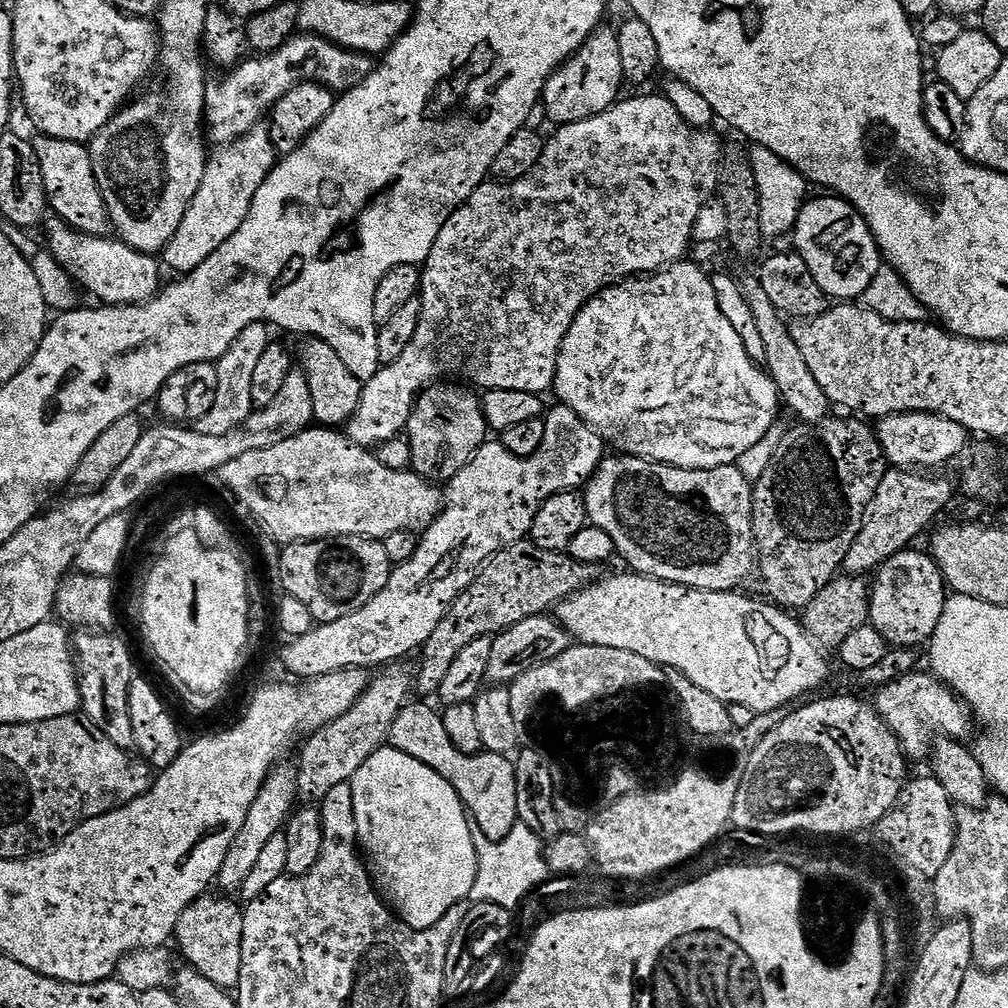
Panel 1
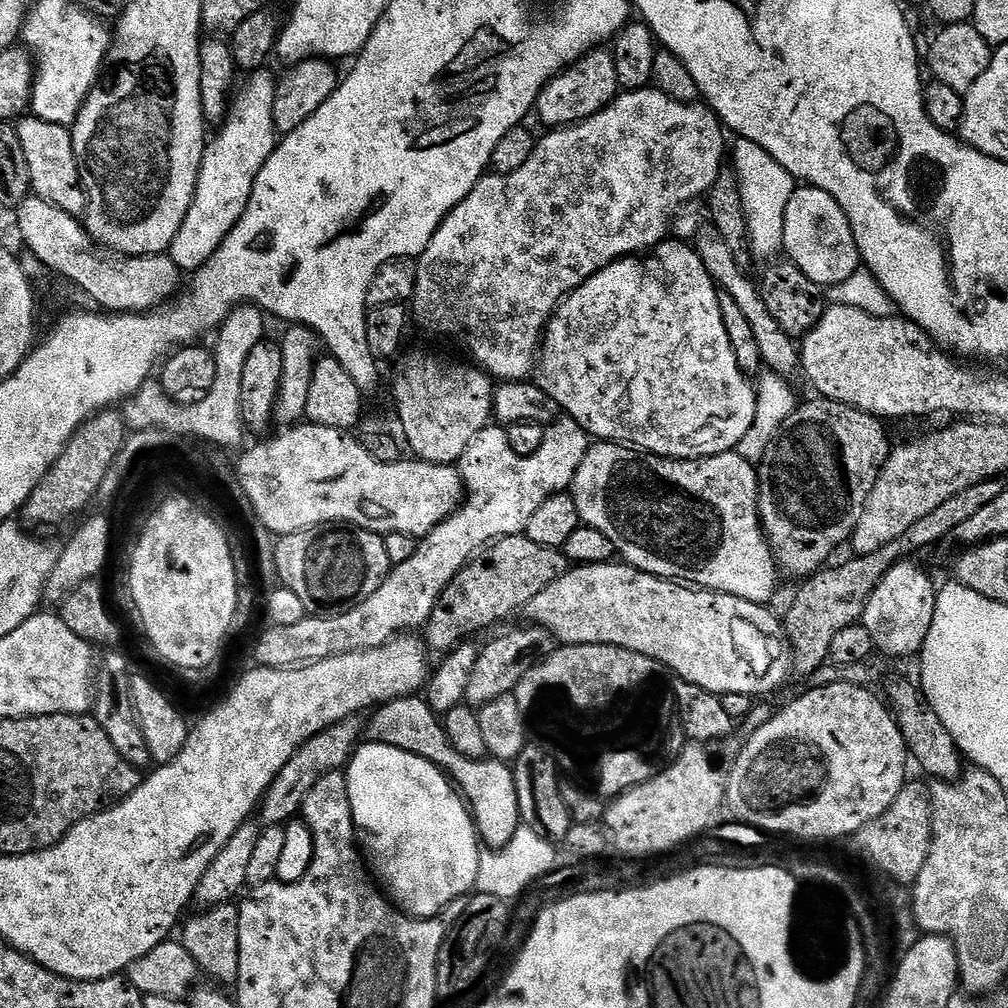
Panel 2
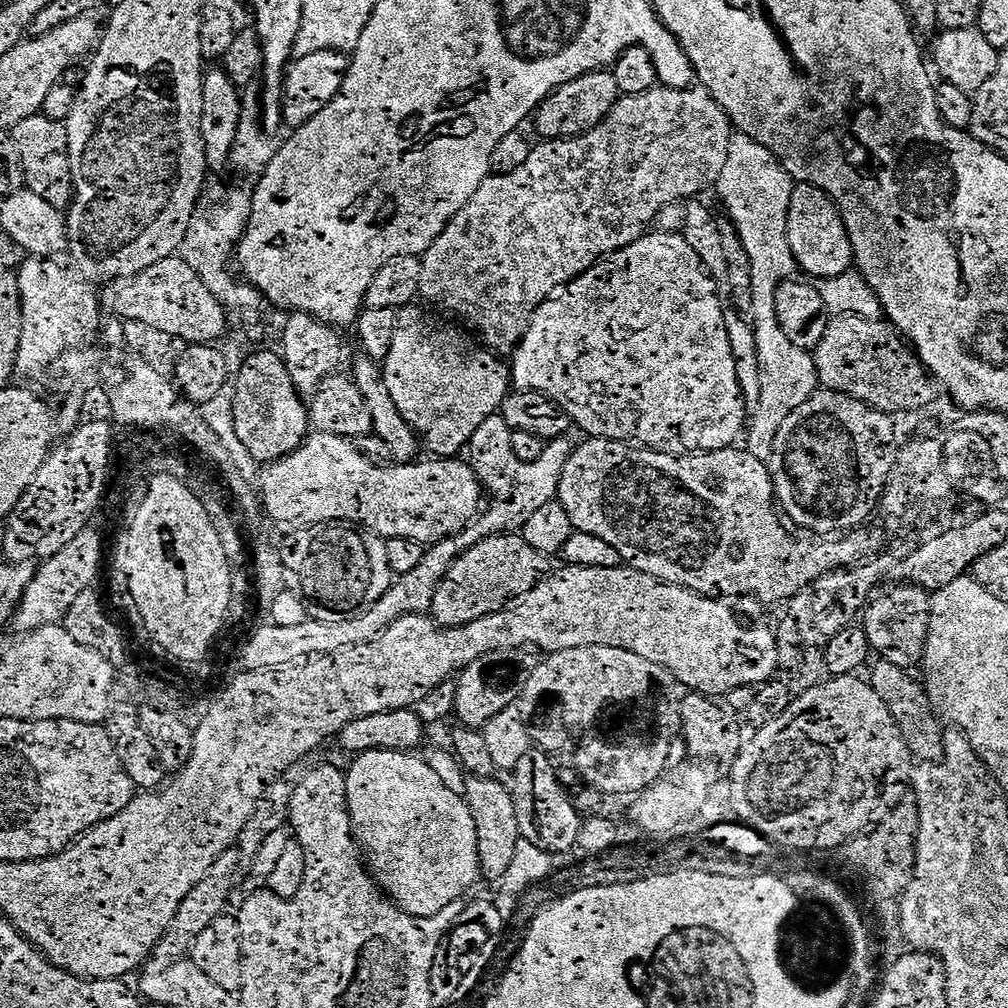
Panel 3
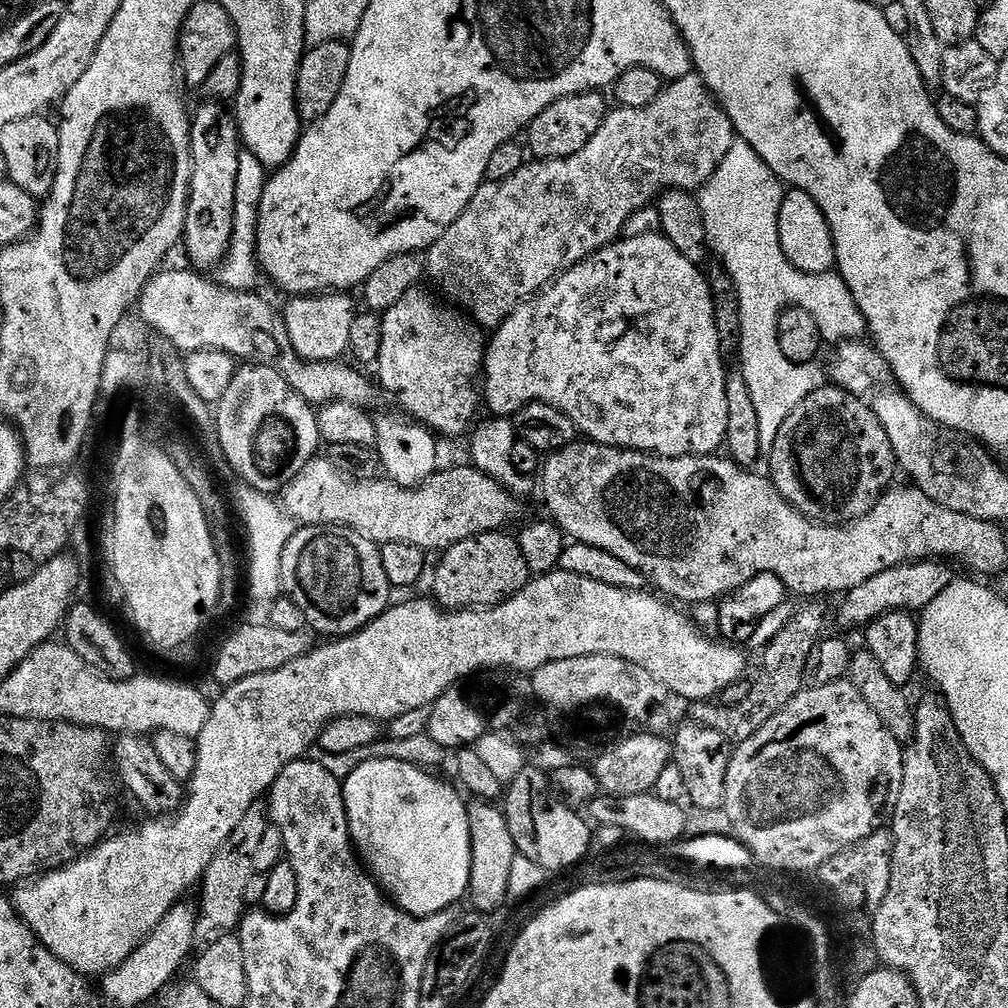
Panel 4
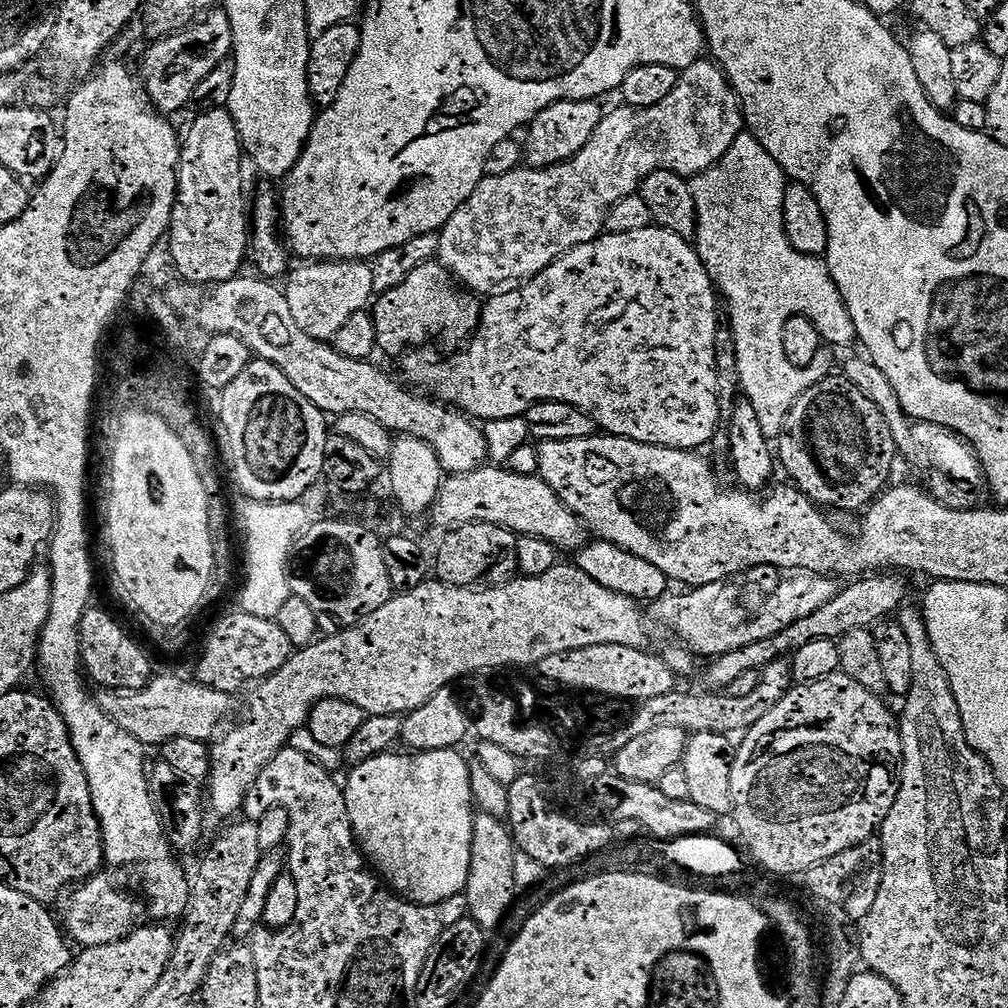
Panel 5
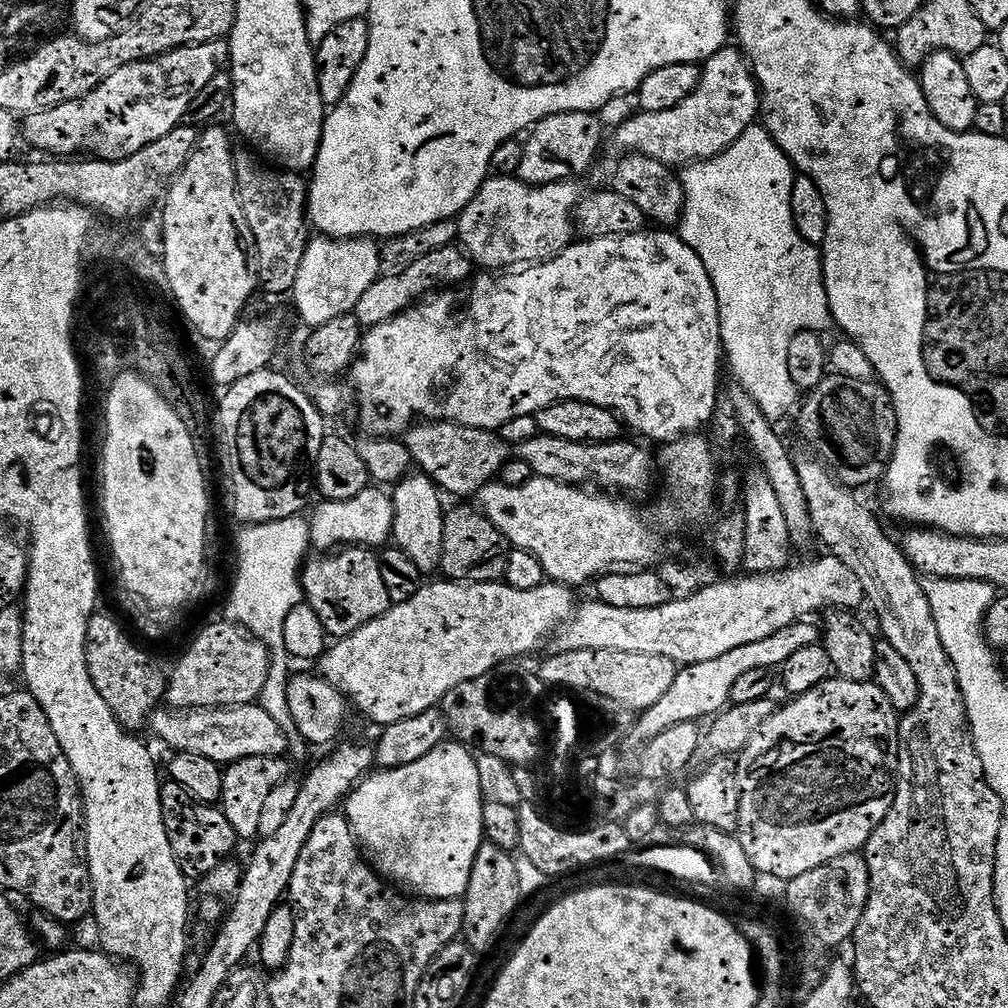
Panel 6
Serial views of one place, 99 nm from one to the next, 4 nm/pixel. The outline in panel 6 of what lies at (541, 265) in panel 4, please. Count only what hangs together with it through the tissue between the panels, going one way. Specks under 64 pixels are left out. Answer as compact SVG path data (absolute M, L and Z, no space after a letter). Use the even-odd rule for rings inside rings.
M725 46L718 50L718 54L703 61L700 81L690 98L686 98L678 107L670 110L640 112L635 115L617 130L618 147L625 148L625 153L640 153L669 166L687 166L696 163L697 160L709 160L722 154L747 128L757 123L761 115L760 89L744 53L739 47ZM492 176L484 181L484 185L478 190L478 194L474 194L472 201L464 207L463 212L458 217L458 240L462 245L465 252L477 265L480 264L481 269L484 270L512 270L517 266L531 266L533 264L541 263L545 260L553 260L558 253L564 251L569 244L574 240L574 213L577 204L580 203L582 196L581 193L576 193L575 183L572 180L563 180L557 184L538 184L530 185L524 180L517 178L516 176Z

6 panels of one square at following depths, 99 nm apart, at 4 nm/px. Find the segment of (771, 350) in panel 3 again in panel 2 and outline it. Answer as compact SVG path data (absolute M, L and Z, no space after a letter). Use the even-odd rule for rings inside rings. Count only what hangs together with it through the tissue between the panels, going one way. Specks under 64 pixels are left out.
M752 140L735 141L736 149L731 149L730 164L736 167L735 187L738 189L744 207L747 243L760 256L772 256L784 247L784 219L786 206L796 192L798 181L780 165L762 146Z

